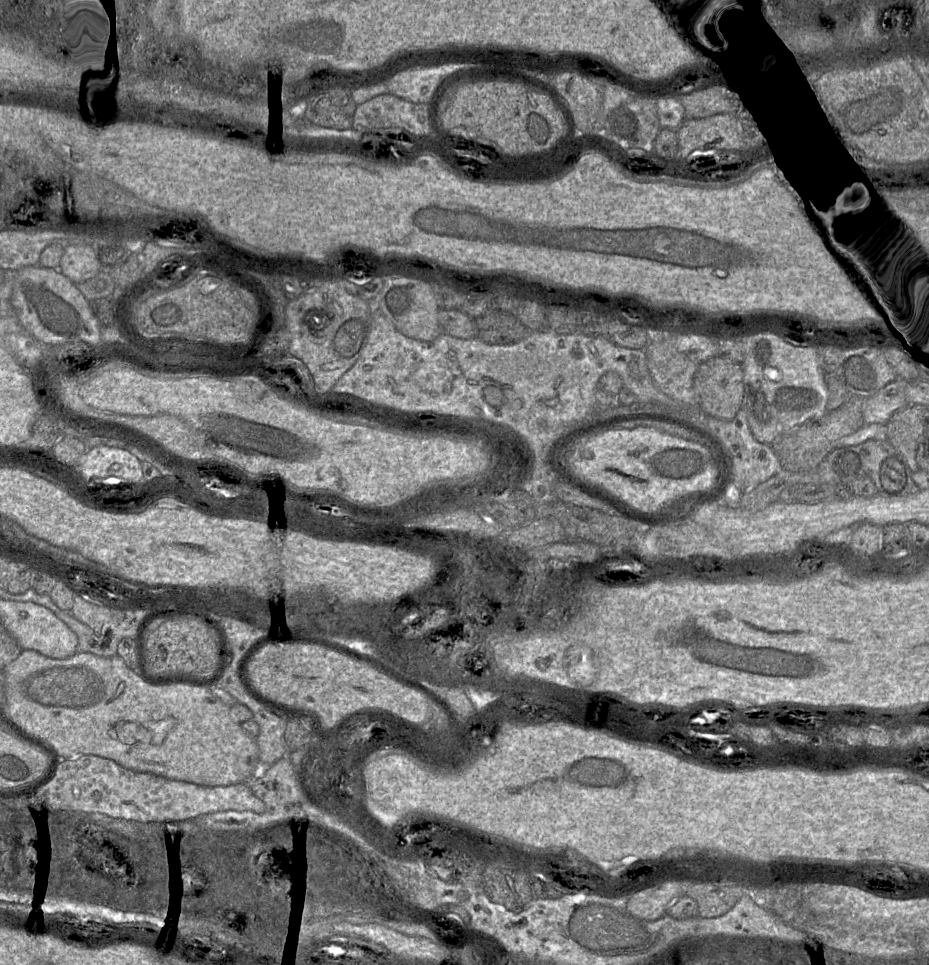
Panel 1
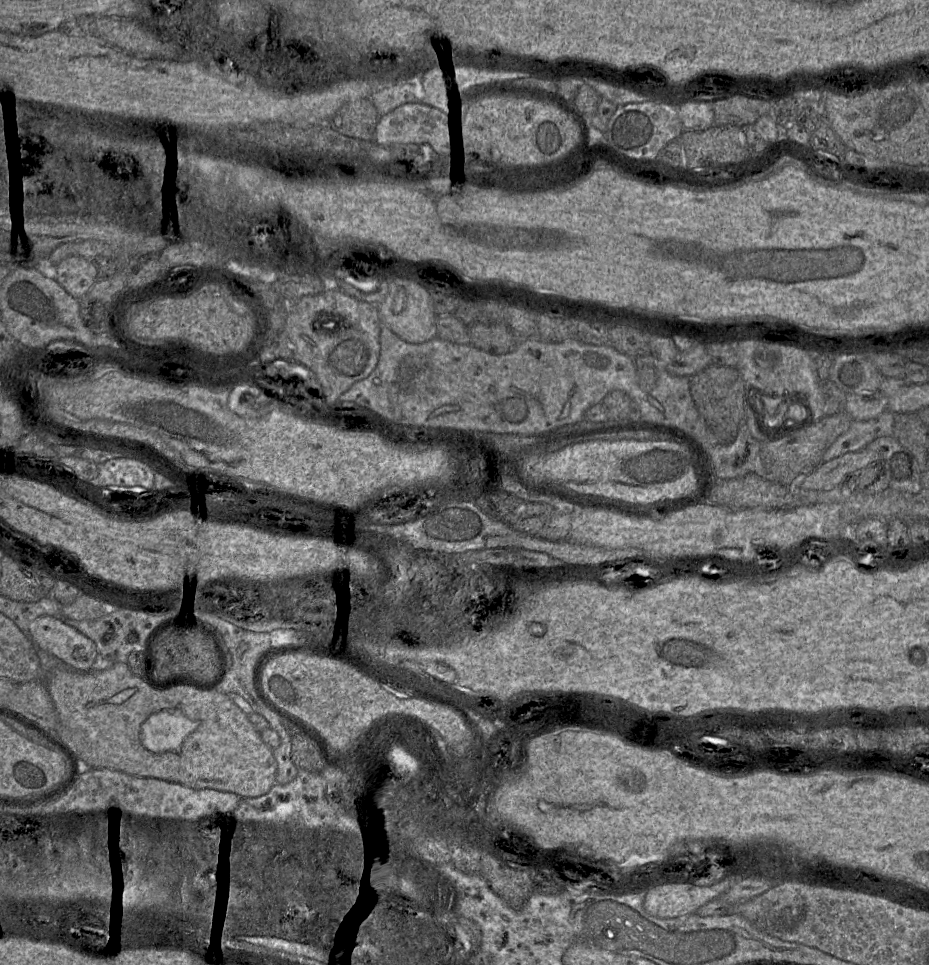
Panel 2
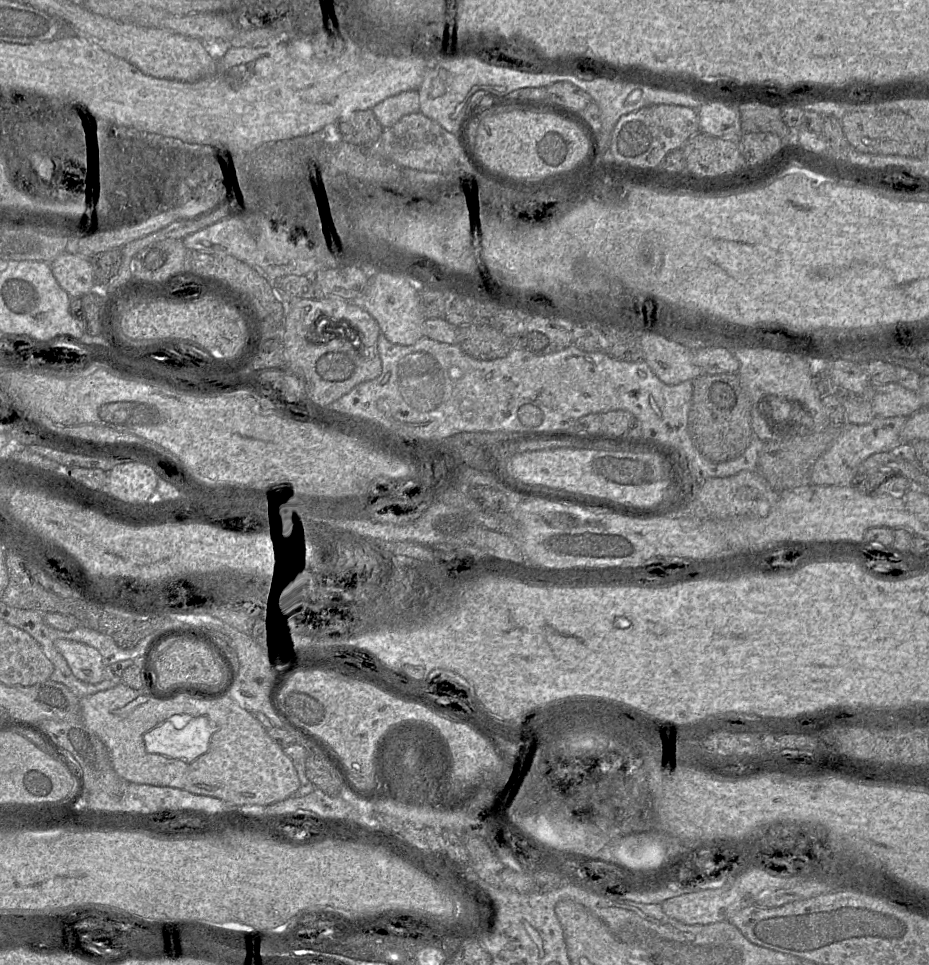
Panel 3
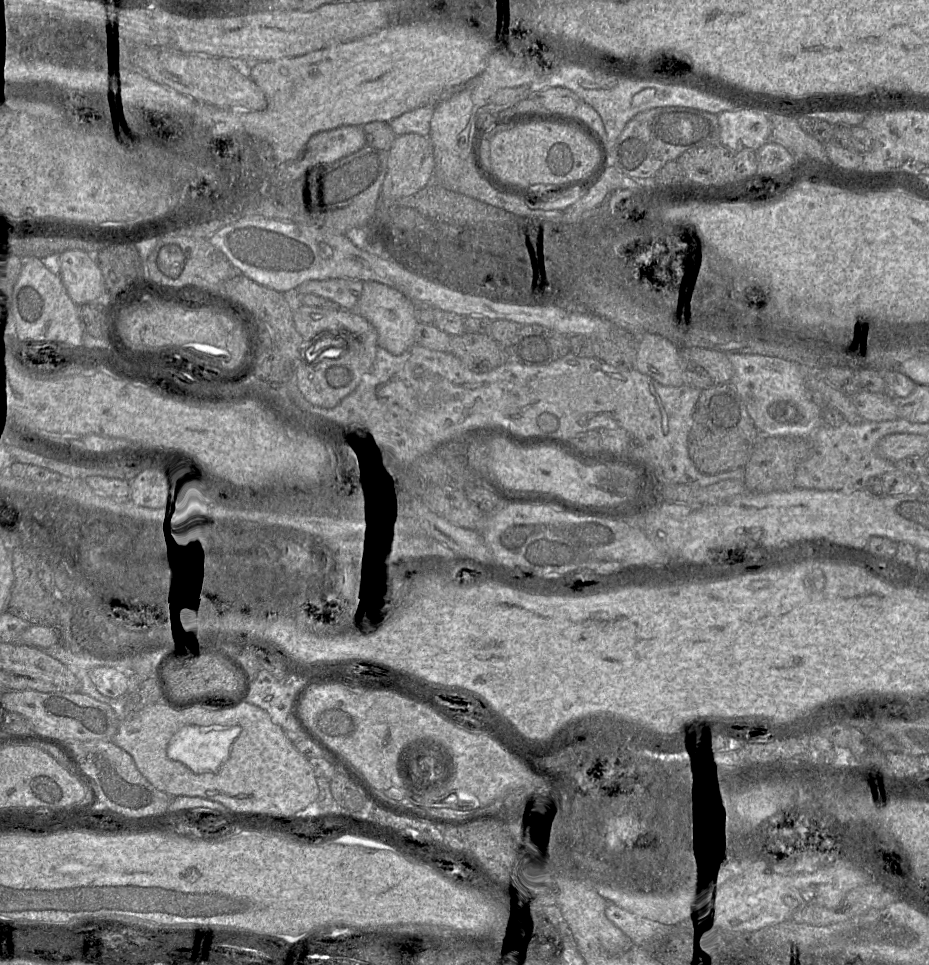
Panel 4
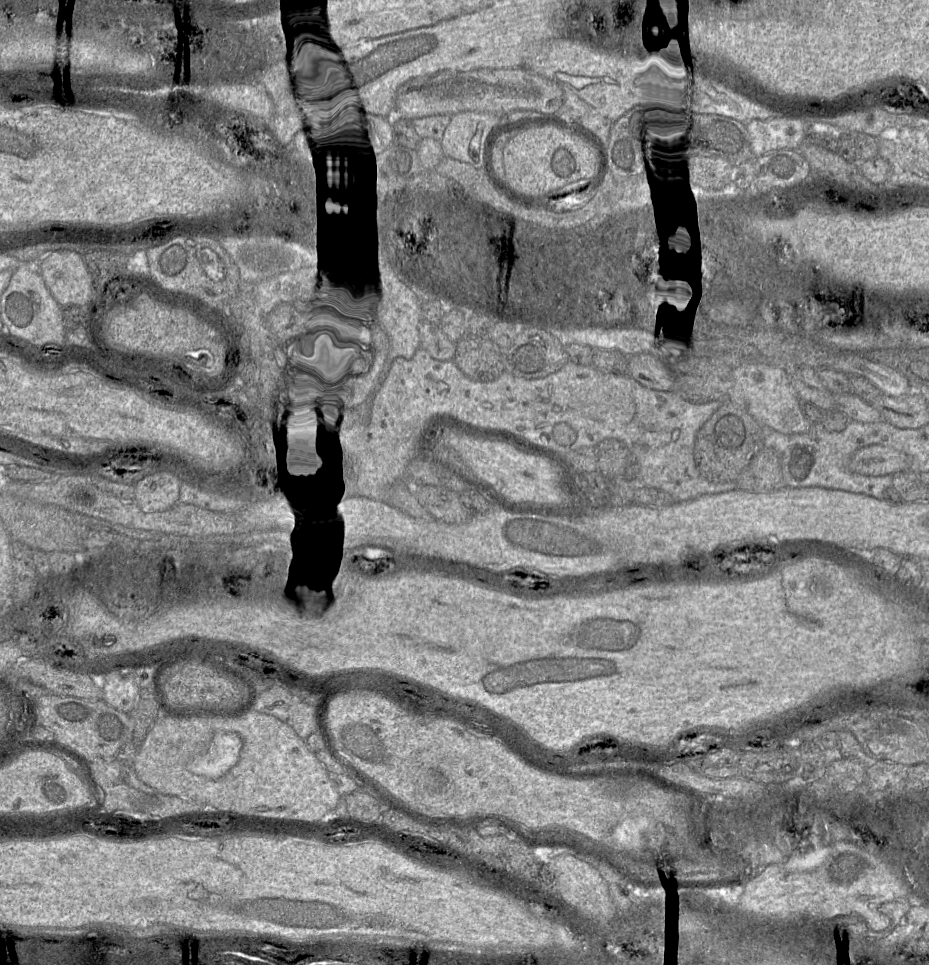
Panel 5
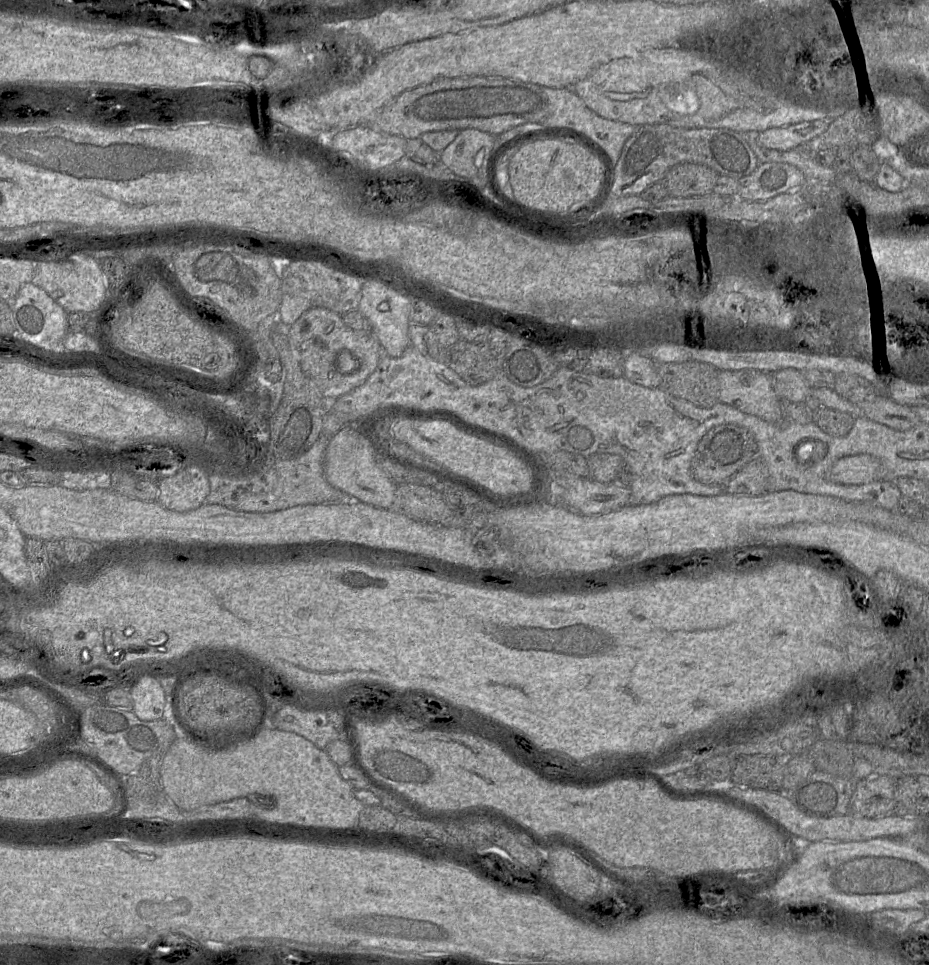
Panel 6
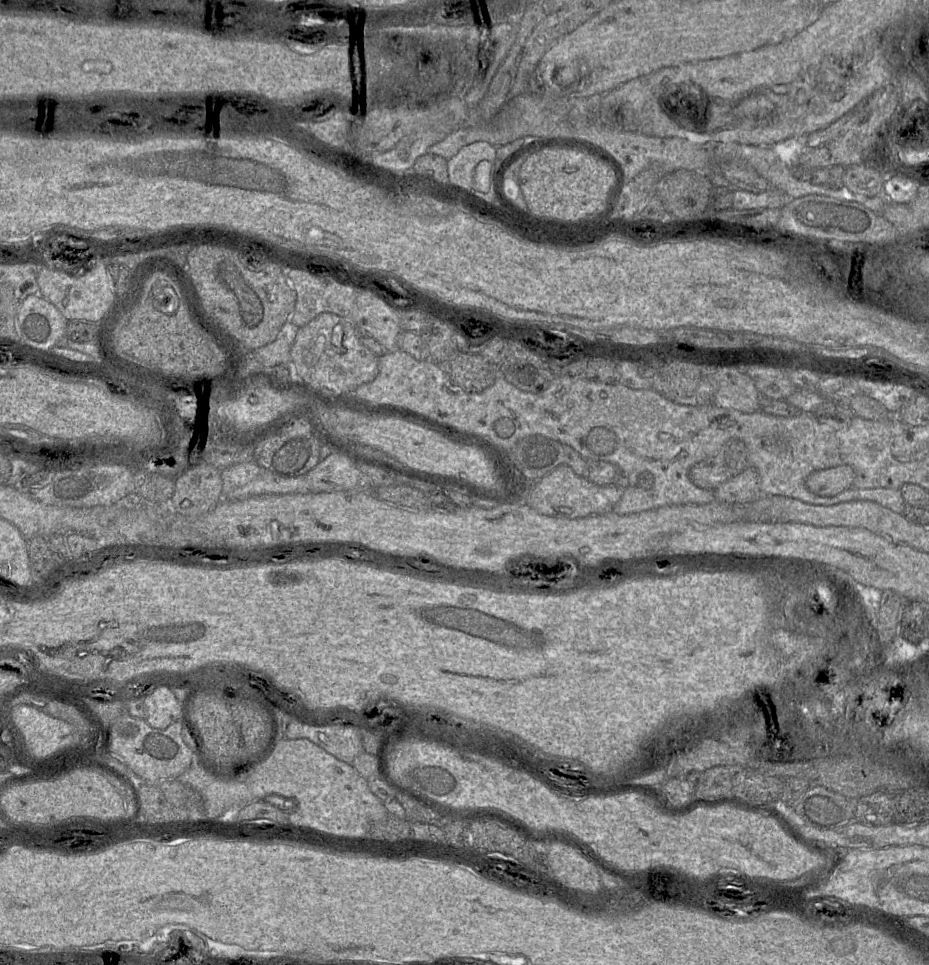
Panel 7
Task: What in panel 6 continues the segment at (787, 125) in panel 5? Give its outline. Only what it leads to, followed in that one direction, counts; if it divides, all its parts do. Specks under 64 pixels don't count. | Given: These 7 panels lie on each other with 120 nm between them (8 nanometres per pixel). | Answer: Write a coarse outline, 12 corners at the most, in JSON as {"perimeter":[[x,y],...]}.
{"perimeter":[[834,119],[757,132],[759,145],[793,150],[824,133]]}

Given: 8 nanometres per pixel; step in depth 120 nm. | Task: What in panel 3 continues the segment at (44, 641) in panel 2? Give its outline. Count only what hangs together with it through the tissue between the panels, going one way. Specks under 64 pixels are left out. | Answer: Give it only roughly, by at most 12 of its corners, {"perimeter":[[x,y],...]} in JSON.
{"perimeter":[[61,638],[55,648],[78,679],[104,679],[93,647]]}

